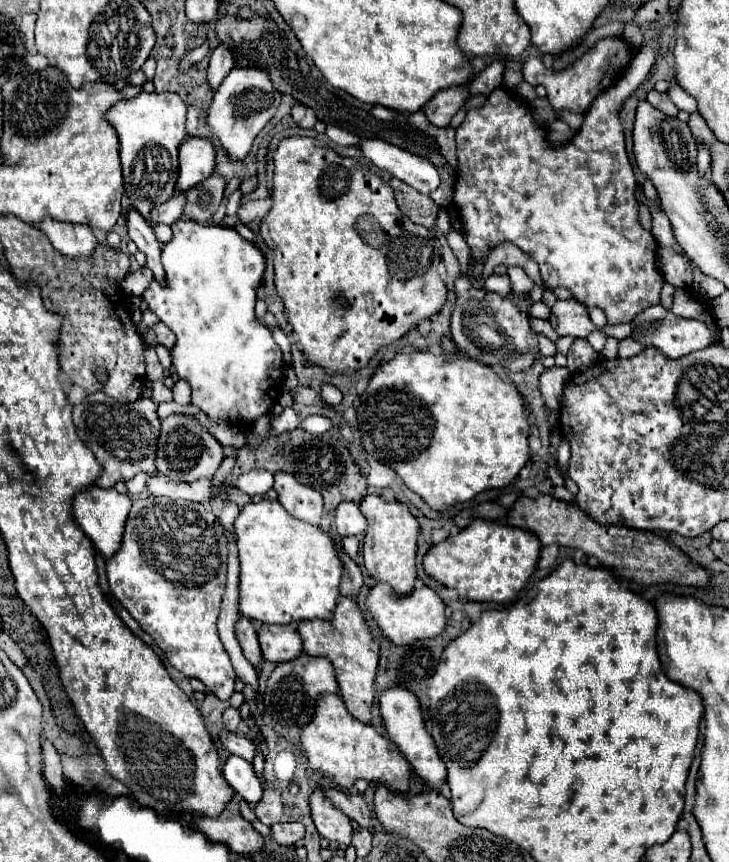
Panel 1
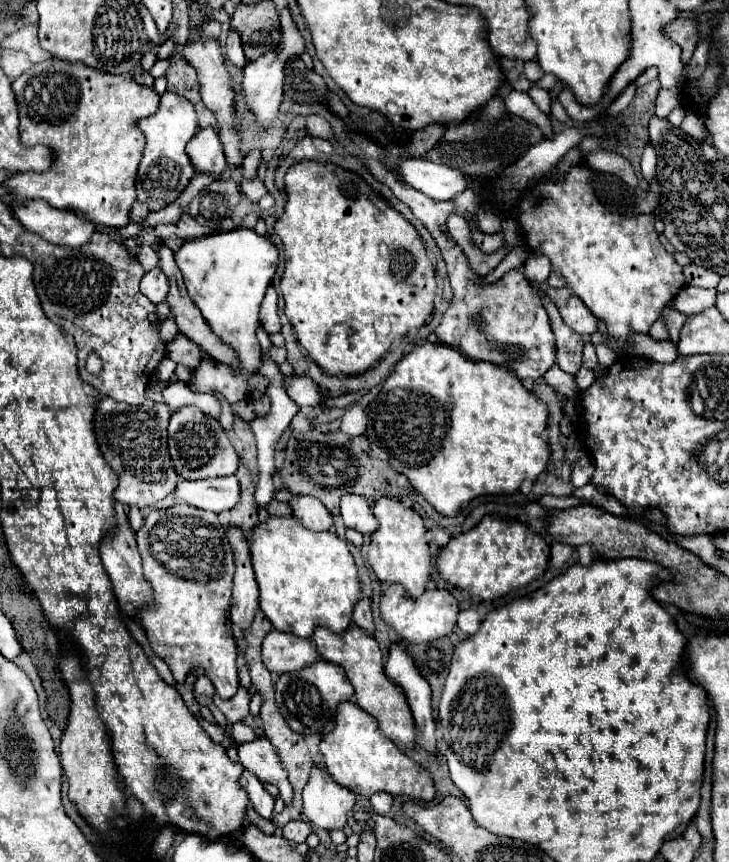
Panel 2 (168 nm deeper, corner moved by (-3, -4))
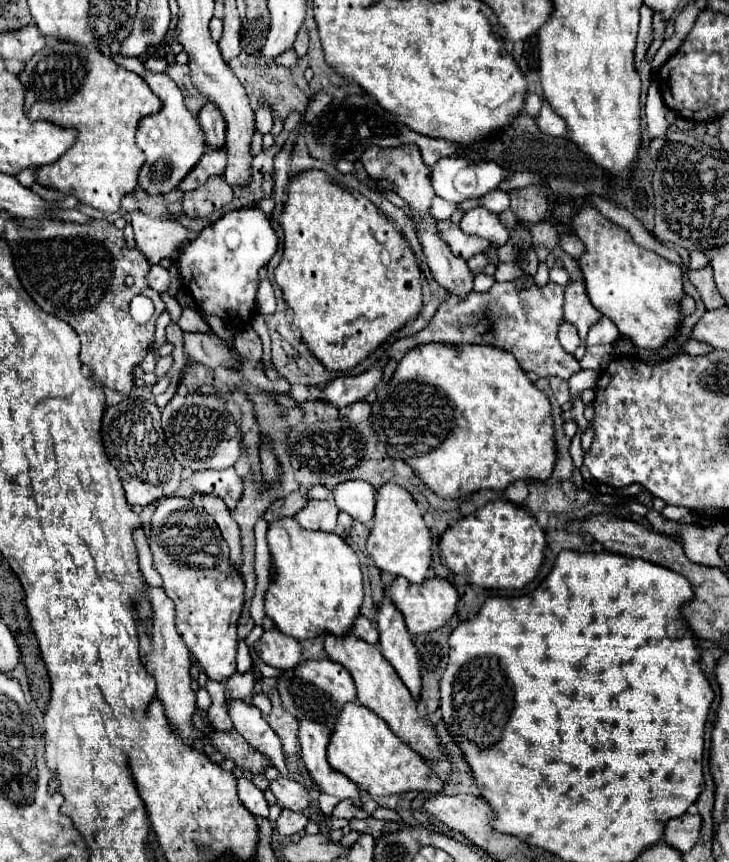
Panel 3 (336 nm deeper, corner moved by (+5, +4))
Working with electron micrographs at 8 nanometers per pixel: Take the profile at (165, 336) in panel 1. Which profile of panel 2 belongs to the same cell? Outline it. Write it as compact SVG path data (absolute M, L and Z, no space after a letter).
M177 334L175 340L167 344L167 358L189 368L197 368L199 362L203 360L203 350L195 342L185 338L185 334Z

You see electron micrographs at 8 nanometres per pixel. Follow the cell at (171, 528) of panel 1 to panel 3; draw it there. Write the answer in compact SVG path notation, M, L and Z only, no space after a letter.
M171 496L157 502L151 530L149 530L149 548L153 554L153 568L163 578L165 594L175 602L177 614L177 632L189 646L195 660L201 664L209 680L225 682L235 674L235 654L237 654L237 620L243 606L243 578L231 576L229 568L229 546L221 536L217 524L205 510L195 506L189 498Z

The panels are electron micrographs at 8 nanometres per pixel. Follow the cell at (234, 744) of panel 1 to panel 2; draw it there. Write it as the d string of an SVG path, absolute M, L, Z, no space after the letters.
M257 738L253 742L245 742L237 750L241 764L245 770L251 770L263 782L275 784L281 792L283 802L289 806L293 800L293 786L287 778L287 770L283 768L275 748L267 738Z

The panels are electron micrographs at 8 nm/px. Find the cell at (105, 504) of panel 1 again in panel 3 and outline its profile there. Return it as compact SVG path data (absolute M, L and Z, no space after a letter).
M145 584L145 594L151 604L151 618L143 620L137 618L137 632L139 632L139 646L141 646L141 658L147 668L147 672L153 676L157 682L157 698L165 706L165 714L171 720L173 728L179 732L179 736L187 742L195 738L203 738L201 732L195 730L191 716L193 716L193 706L195 706L195 692L191 690L191 652L185 646L183 638L175 630L175 606L173 600L157 586Z

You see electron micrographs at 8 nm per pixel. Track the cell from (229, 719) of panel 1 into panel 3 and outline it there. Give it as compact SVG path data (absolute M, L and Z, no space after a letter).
M251 672L247 674L233 674L229 680L225 680L225 696L227 700L243 700L253 692L255 678Z

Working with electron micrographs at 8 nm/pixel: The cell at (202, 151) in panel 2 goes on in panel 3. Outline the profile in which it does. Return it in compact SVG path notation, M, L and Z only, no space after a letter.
M207 102L199 116L197 116L199 124L201 124L201 130L205 134L205 144L207 148L211 150L221 150L223 144L225 144L225 122L223 122L223 116L221 112L217 110L217 106L213 106L211 102Z

